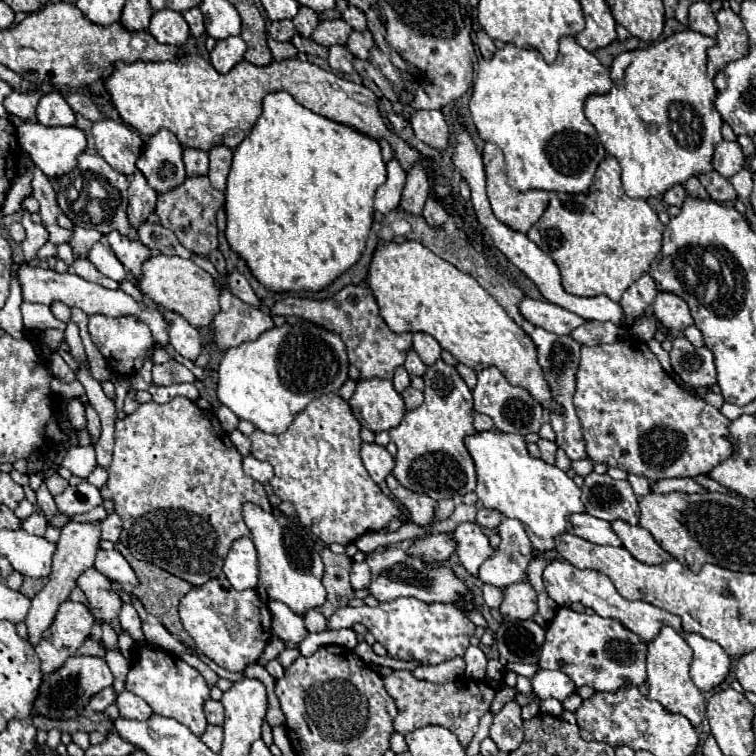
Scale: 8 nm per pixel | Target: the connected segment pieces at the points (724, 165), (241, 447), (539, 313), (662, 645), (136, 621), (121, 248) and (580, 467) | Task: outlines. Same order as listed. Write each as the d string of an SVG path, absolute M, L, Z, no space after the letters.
M722 140L714 150L714 162L712 164L714 164L714 170L718 174L722 174L724 178L730 178L744 168L746 156L744 156L738 142Z
M236 429L229 434L229 438L242 456L250 455L251 441L246 435Z
M524 298L520 302L520 312L534 326L550 330L554 334L570 334L572 330L576 330L578 326L584 324L584 320L578 314L574 314L562 306L550 304L546 300Z
M662 626L658 636L648 642L648 654L646 654L646 666L648 666L648 698L660 702L666 710L686 716L694 726L698 726L706 712L706 700L702 692L696 688L696 684L690 680L688 668L692 662L692 648L688 646L686 638L678 634L670 626Z
M124 604L124 606L122 606L120 624L122 624L122 628L124 628L134 640L142 640L142 638L144 638L142 628L140 628L140 616L138 616L138 612L136 612L130 604Z
M112 230L110 234L106 234L106 240L108 240L110 248L114 250L116 258L124 264L124 268L136 280L140 280L142 278L142 266L152 256L150 248L146 244L142 244L140 240L130 240L130 238L118 234L118 230Z
M584 458L584 460L576 460L572 462L572 470L578 474L578 476L586 476L594 470L594 462L590 458Z

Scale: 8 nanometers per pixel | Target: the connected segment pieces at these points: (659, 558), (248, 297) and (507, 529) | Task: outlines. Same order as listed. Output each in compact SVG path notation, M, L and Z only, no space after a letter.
M612 520L610 526L612 526L614 534L618 534L622 546L636 560L640 560L644 564L662 564L672 558L666 550L662 550L656 544L652 534L648 530L644 530L642 526L630 526L628 522L622 522L622 520Z
M234 270L228 276L228 281L230 289L236 297L240 298L243 302L254 306L255 308L261 308L261 300L256 296L248 280L246 280L243 274Z
M504 518L504 522L498 526L498 534L502 542L494 556L482 564L478 578L496 588L506 588L526 580L528 564L534 560L534 548L522 522L516 518Z

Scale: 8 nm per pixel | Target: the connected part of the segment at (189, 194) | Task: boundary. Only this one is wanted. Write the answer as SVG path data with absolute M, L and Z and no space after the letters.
M206 176L186 178L178 188L168 190L166 194L158 194L156 214L160 216L160 224L172 230L182 246L192 250L194 254L208 256L218 248L218 228L216 228L216 212L224 204L224 194L212 188Z

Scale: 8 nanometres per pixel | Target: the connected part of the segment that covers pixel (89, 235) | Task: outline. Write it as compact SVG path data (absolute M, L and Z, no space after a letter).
M74 228L74 236L70 240L72 252L76 254L76 258L84 258L90 250L92 244L96 244L102 238L102 234L98 230L86 230L86 228Z

